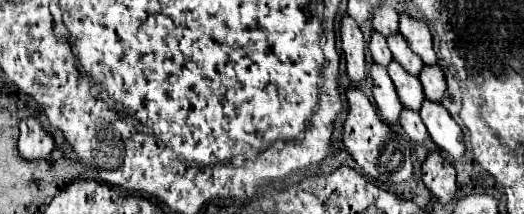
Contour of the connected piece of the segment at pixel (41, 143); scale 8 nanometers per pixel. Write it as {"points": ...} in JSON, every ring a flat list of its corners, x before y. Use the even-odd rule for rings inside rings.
{"points":[[34,117,20,121,20,137,18,137,18,151,24,159,38,159,48,157,54,149,54,139,42,127,42,123]]}

